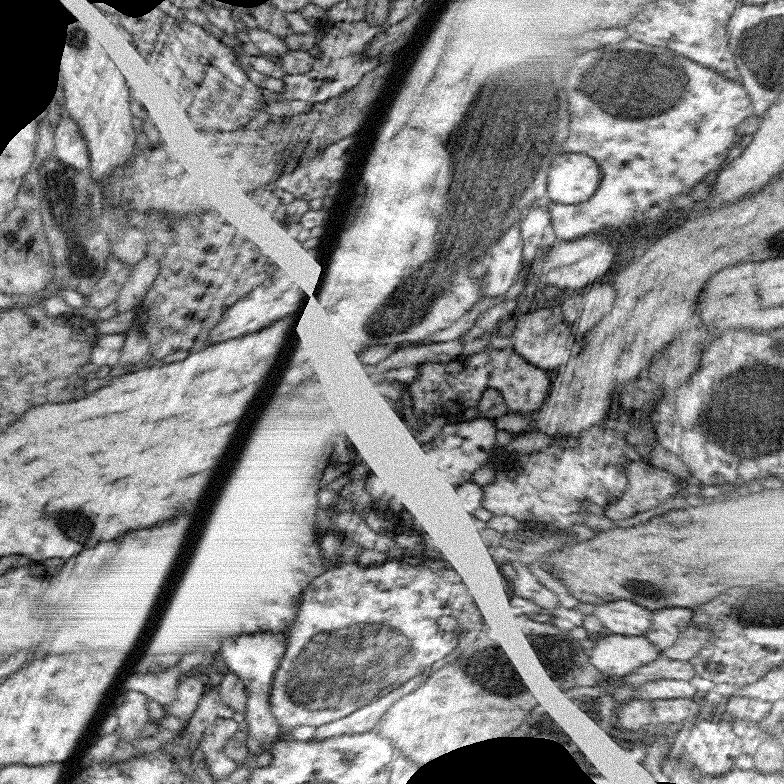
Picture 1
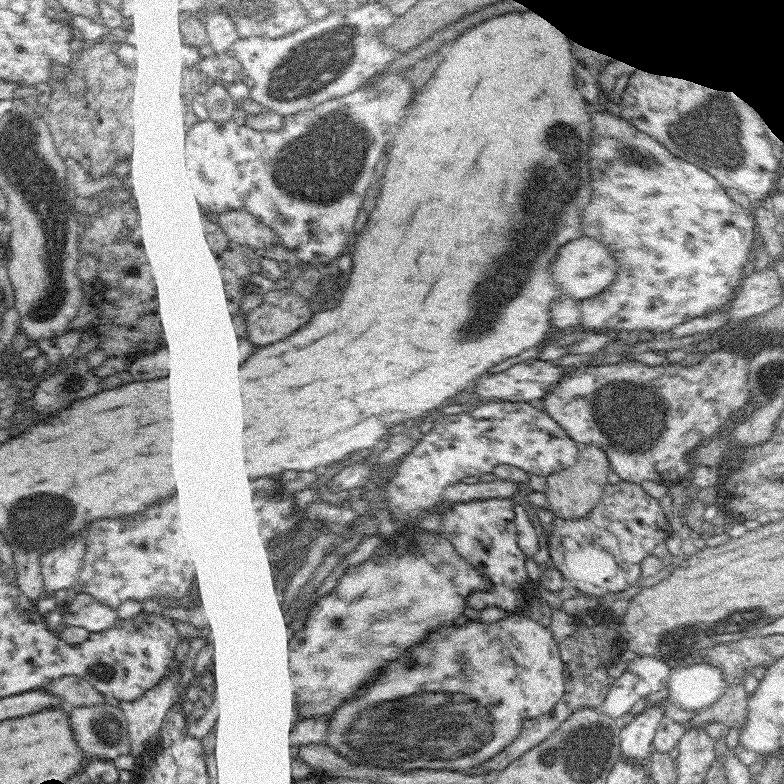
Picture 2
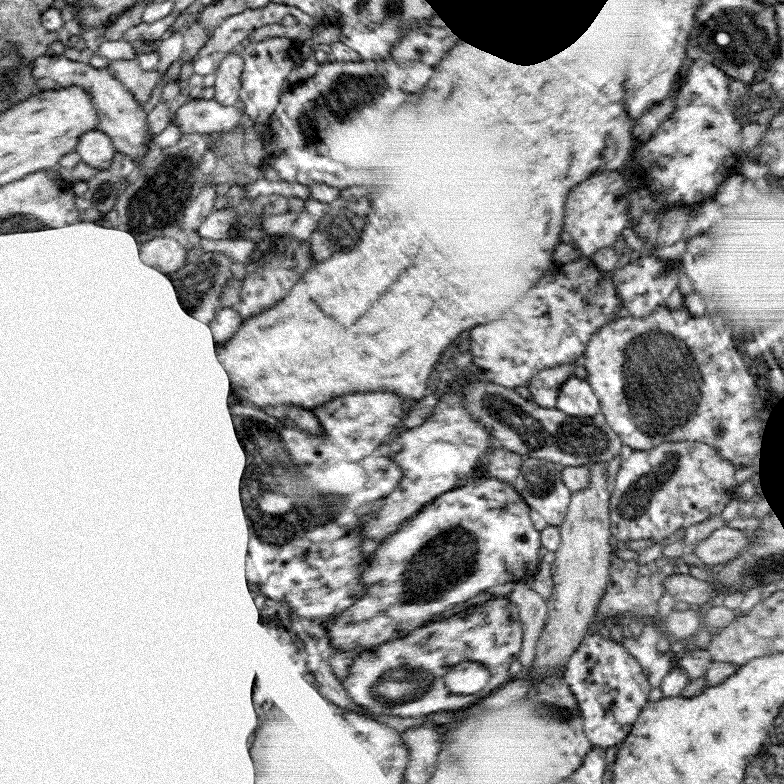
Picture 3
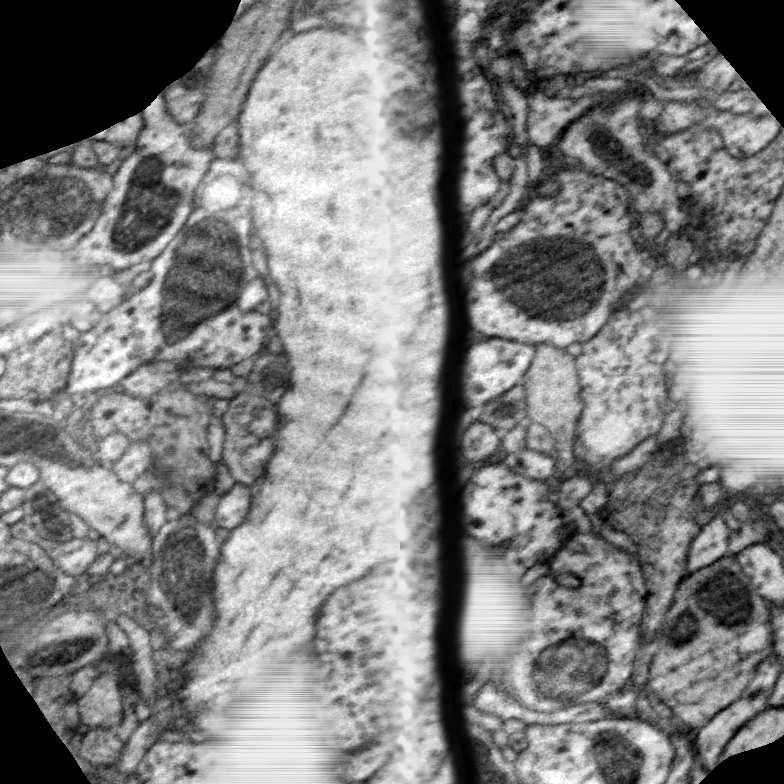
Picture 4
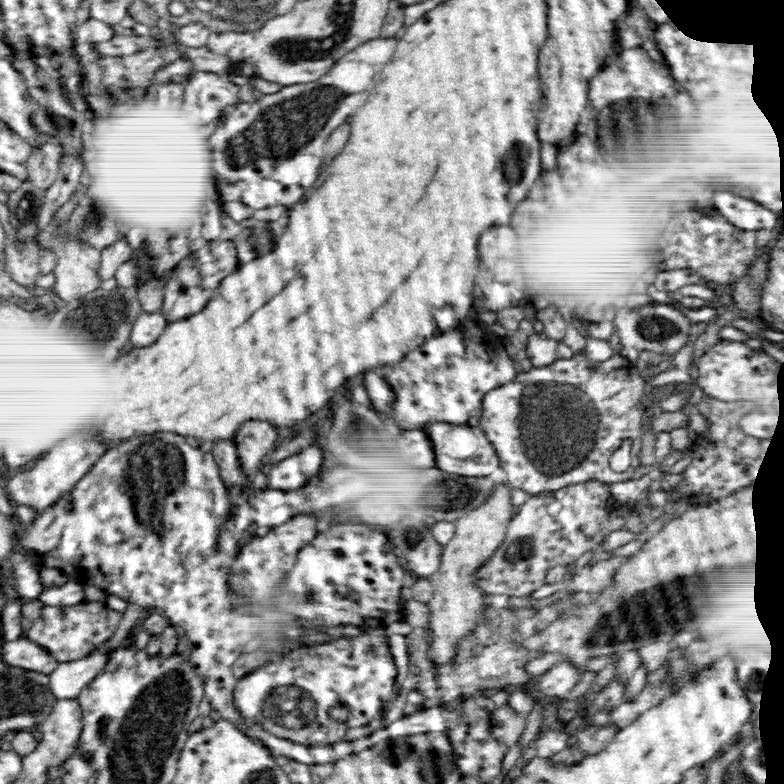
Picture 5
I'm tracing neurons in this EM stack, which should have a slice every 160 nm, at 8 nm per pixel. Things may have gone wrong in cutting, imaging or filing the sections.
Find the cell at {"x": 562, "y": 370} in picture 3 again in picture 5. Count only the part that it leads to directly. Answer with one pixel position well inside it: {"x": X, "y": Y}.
{"x": 414, "y": 447}

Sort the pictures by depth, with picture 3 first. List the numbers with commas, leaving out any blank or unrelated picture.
3, 5, 4, 2, 1

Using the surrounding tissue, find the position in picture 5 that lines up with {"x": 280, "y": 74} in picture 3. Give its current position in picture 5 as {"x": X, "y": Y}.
{"x": 217, "y": 118}

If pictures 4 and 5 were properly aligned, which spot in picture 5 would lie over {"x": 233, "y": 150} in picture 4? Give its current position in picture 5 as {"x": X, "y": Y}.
{"x": 386, "y": 44}

